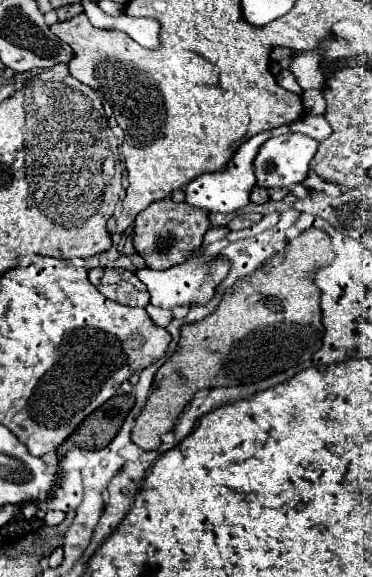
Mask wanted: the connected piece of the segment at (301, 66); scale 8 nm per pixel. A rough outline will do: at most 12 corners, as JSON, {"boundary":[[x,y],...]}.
{"boundary":[[320,49],[292,59],[290,71],[302,89],[322,89]]}

